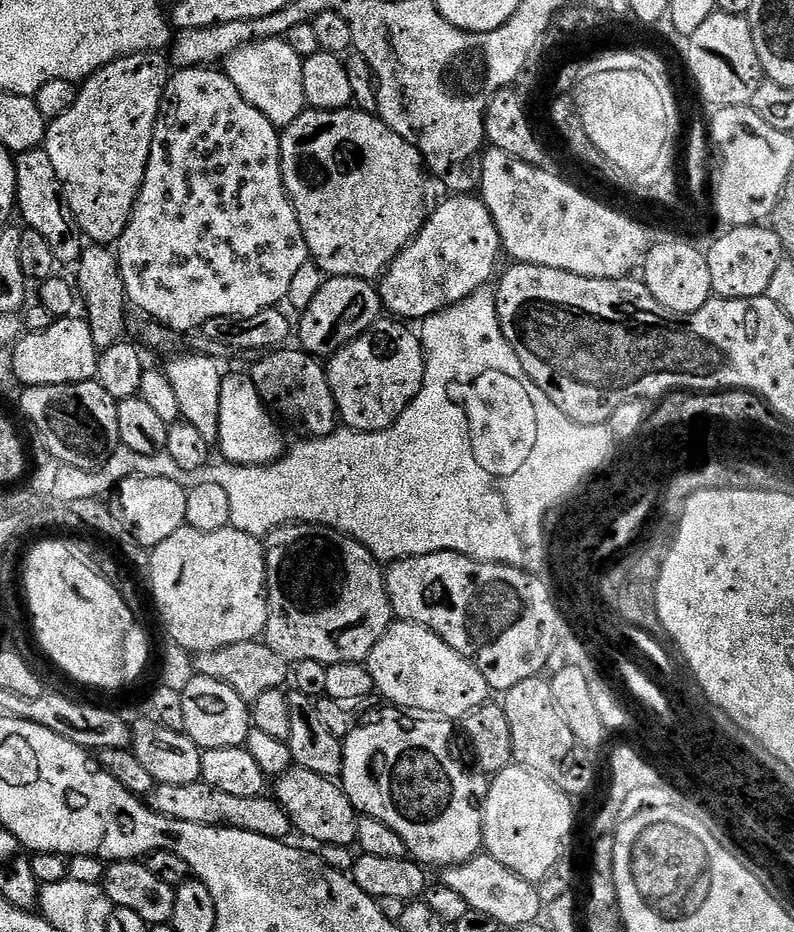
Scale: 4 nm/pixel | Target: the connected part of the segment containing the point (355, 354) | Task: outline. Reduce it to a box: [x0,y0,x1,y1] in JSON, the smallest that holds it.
[326,318,424,434]

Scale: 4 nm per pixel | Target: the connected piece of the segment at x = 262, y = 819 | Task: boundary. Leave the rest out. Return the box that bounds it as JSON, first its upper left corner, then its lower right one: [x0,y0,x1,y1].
[146,782,294,840]

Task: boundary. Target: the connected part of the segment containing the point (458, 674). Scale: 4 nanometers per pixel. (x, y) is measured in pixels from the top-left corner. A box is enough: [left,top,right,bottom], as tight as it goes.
[366,622,490,722]

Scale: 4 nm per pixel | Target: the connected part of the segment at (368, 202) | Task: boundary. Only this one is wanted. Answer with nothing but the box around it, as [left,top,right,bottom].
[280,106,439,282]

